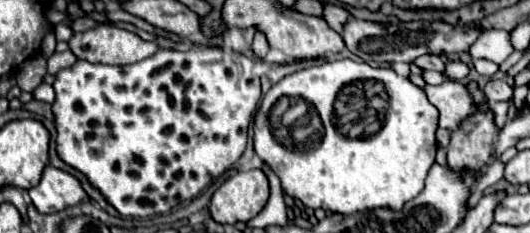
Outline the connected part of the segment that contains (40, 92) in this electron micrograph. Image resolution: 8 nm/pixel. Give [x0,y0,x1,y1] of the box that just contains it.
[33,83,55,103]

